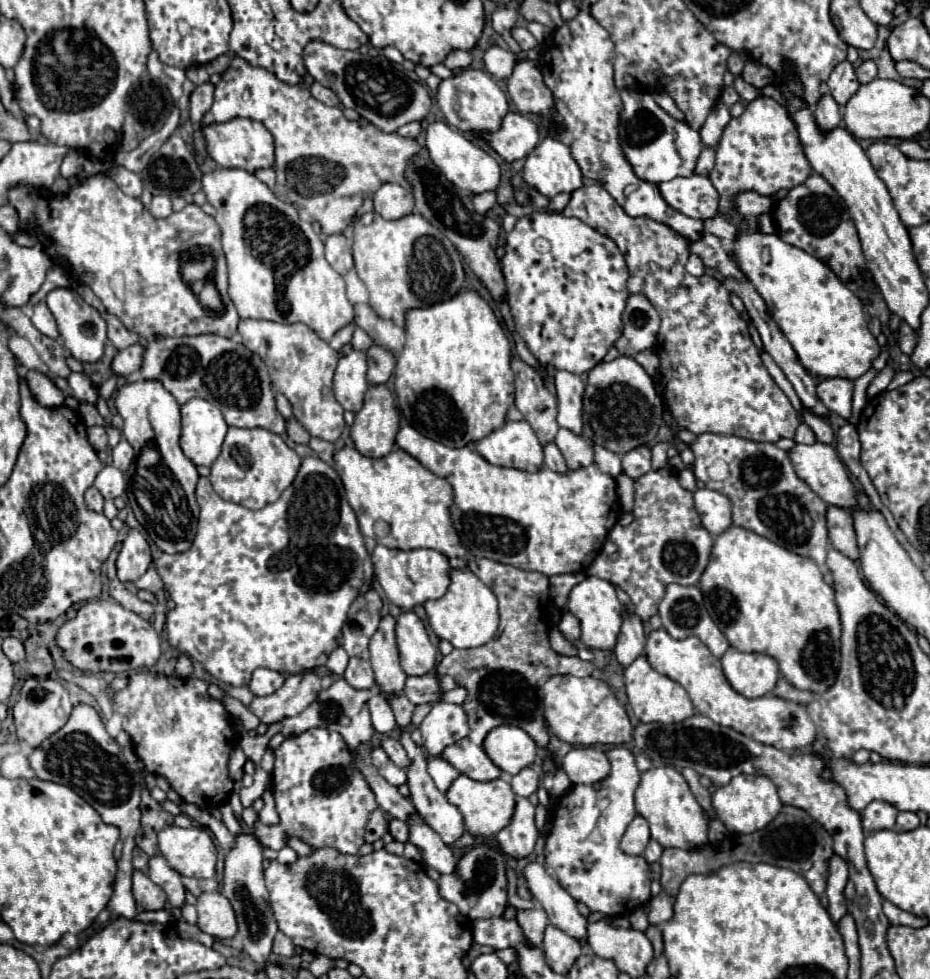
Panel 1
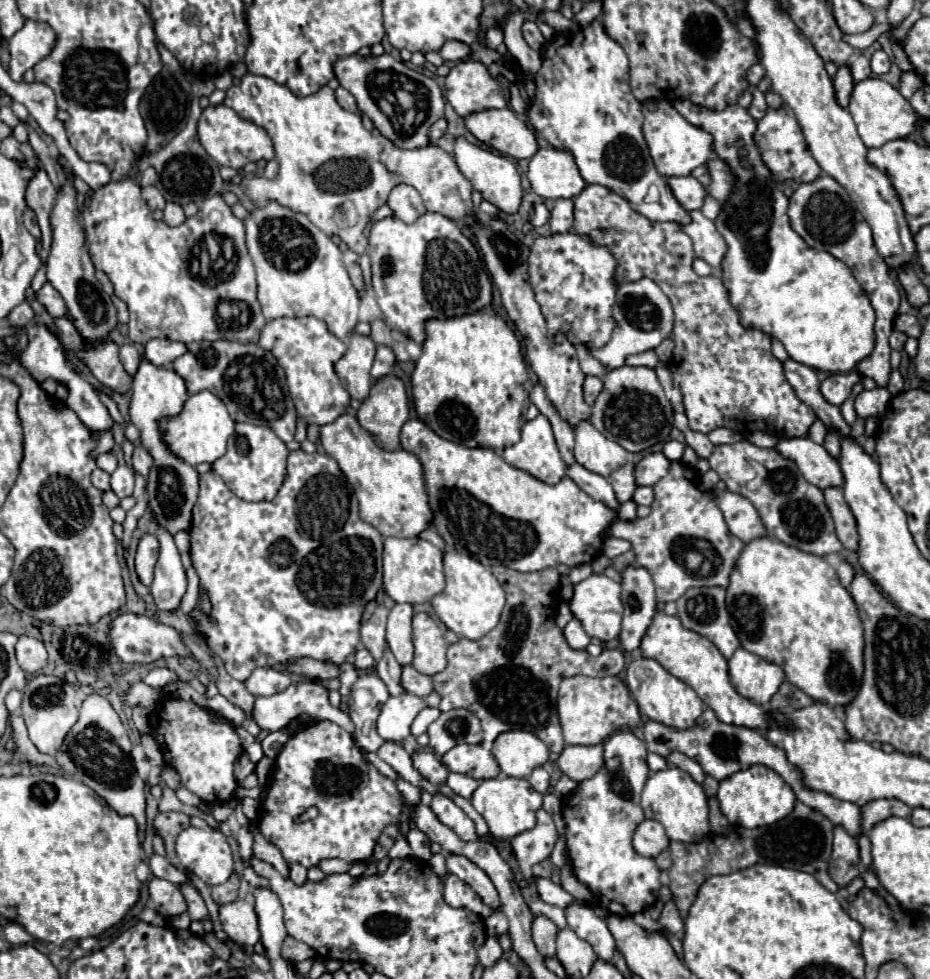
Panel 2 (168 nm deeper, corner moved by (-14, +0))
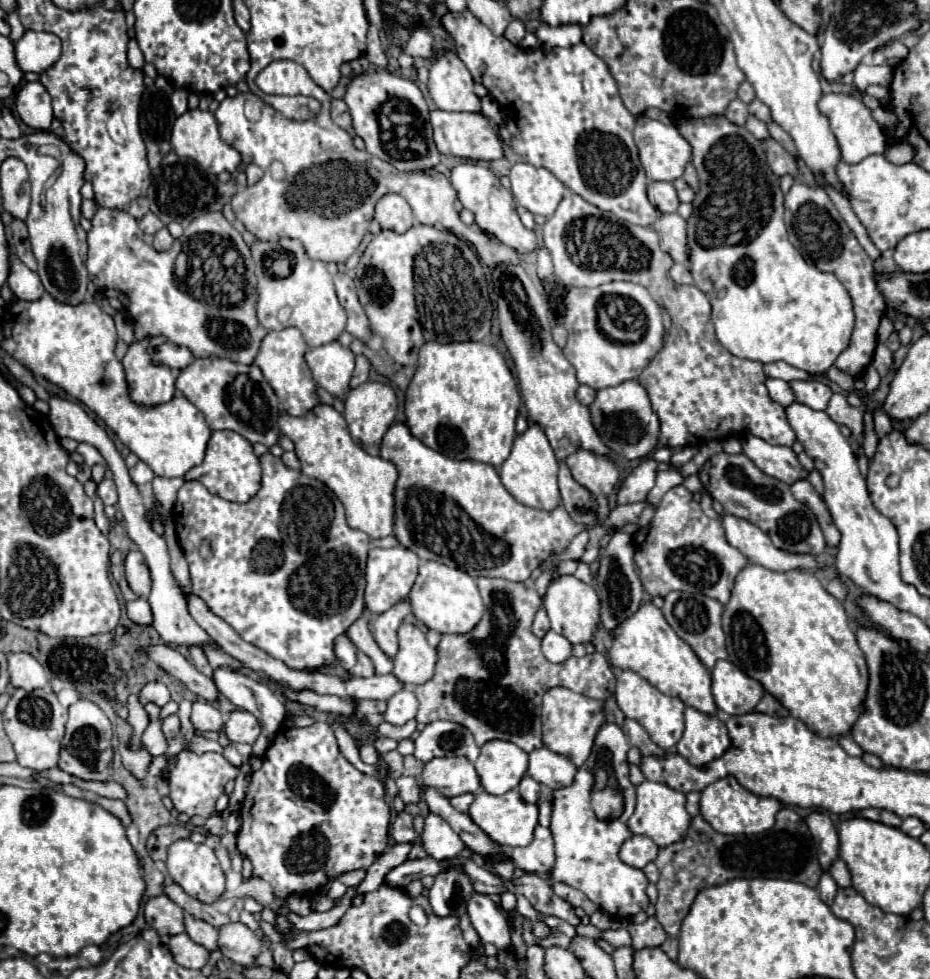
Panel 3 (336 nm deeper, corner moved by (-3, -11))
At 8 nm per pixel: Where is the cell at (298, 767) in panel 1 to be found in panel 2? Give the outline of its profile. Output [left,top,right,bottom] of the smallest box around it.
[258,721,404,869]

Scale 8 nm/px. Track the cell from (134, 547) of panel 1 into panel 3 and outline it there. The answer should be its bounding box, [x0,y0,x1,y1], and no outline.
[125,550,151,596]

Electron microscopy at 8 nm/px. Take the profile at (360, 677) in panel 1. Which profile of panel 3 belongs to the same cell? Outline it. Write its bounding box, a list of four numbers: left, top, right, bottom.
[335,634,357,670]

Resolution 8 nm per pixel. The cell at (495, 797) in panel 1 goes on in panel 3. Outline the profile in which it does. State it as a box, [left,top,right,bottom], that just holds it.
[469,790,537,848]

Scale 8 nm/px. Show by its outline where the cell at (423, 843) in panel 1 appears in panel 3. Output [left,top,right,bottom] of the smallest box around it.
[467,892,511,950]

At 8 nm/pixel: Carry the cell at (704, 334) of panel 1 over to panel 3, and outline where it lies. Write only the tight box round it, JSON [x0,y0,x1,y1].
[543,194,795,448]

